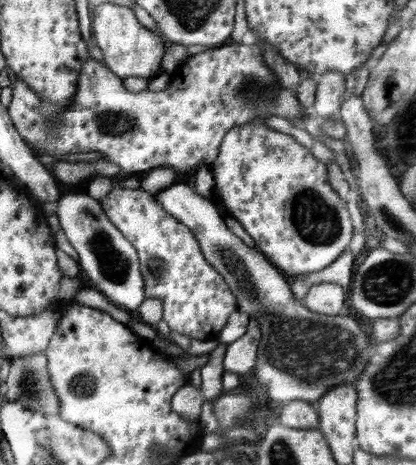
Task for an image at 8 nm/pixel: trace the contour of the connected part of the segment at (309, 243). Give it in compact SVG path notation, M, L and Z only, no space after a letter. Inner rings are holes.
M262 122L243 124L241 127L236 126L225 132L223 140L220 143L218 156L208 167L212 171L212 174L214 174L214 180L216 180L213 190L214 195L220 202L223 202L225 212L240 222L244 230L252 236L252 240L255 242L255 249L263 253L266 260L270 261L270 264L273 264L285 276L306 275L318 272L323 268L329 267L349 247L353 229L350 213L348 213L346 207L347 200L342 200L338 196L338 193L330 186L327 166L316 160L314 155L305 146L294 140L293 136L285 132L275 131L273 128L268 128Z

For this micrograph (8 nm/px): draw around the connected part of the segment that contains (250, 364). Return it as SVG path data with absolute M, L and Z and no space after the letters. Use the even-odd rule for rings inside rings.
M252 317L242 338L227 344L223 357L224 372L228 370L244 376L253 374L260 339L262 339L261 328L258 321Z

